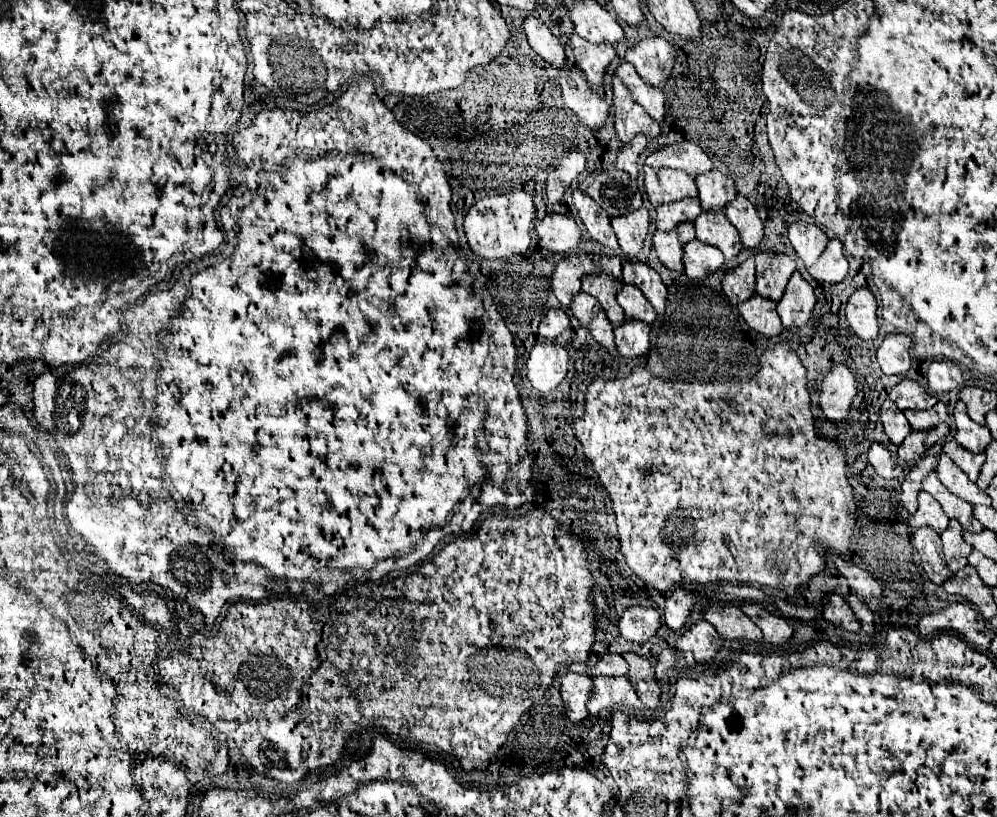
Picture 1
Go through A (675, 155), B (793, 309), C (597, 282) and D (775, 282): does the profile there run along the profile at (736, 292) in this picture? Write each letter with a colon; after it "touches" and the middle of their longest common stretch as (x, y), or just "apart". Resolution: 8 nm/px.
A: apart
B: apart
C: apart
D: touches (755, 275)

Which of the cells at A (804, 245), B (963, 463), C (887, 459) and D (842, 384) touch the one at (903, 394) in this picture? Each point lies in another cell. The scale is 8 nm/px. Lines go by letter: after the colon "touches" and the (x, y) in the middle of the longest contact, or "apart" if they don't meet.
A: apart
B: apart
C: apart
D: apart

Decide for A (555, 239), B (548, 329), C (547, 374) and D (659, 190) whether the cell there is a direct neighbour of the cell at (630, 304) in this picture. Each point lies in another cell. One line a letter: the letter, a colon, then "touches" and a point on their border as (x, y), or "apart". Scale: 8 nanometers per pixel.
A: apart
B: apart
C: apart
D: apart

